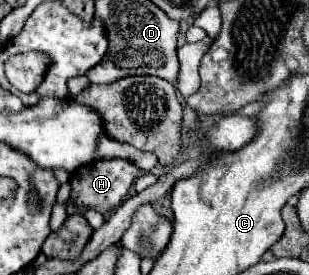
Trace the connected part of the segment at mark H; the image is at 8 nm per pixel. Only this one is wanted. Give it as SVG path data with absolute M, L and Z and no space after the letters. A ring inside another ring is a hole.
M111 158L111 160L95 160L71 174L71 202L77 212L95 210L95 212L109 212L115 210L129 194L131 186L135 184L139 176L139 168L131 160L123 158Z

